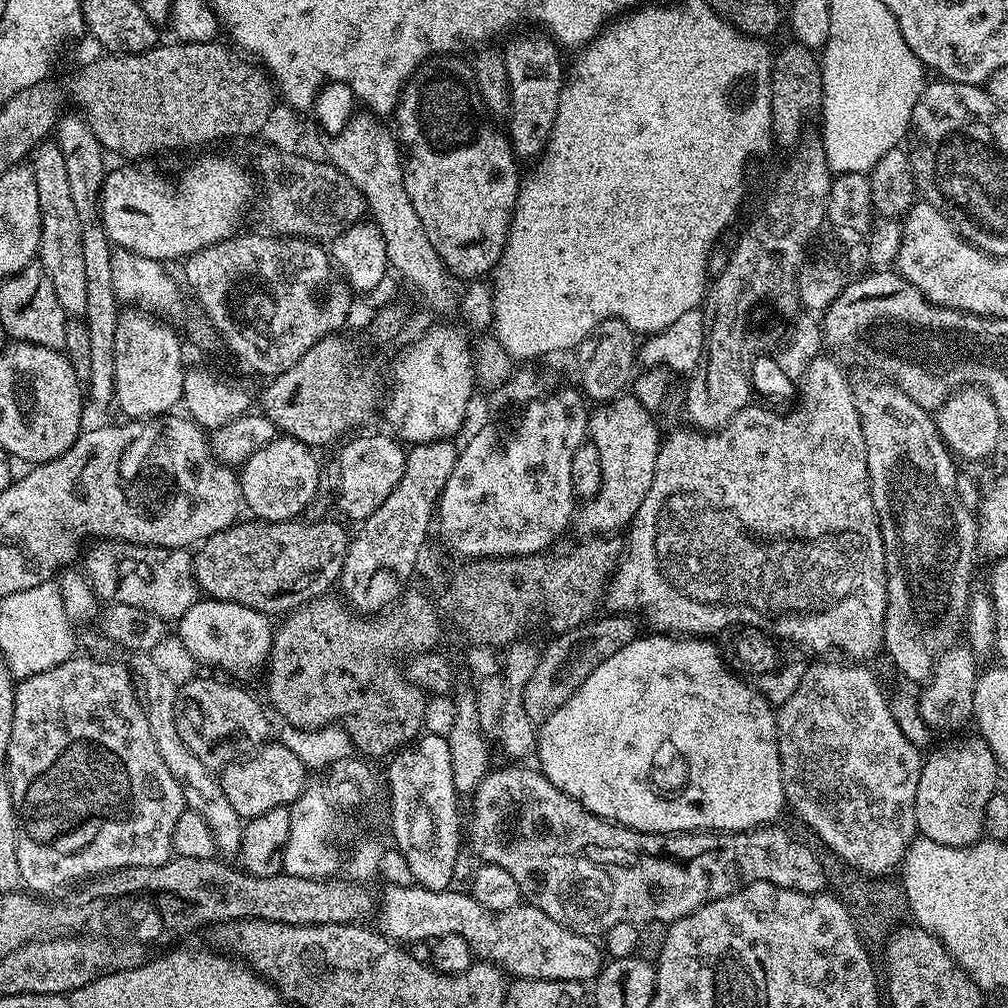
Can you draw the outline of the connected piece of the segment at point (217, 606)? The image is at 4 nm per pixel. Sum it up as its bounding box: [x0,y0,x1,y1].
[178,598,274,678]

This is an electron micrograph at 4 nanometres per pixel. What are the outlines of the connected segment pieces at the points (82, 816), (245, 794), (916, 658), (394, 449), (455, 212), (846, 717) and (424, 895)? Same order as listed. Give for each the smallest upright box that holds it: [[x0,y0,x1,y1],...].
[[6,655,186,894],[218,742,304,818],[853,381,978,683],[336,434,406,522],[395,54,522,282],[776,658,922,878],[374,883,602,982]]

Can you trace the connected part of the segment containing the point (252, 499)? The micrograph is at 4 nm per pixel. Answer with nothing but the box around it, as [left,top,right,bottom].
[239,435,320,521]

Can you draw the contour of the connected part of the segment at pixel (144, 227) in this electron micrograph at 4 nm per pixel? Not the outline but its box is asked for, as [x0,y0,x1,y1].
[100,156,254,262]

